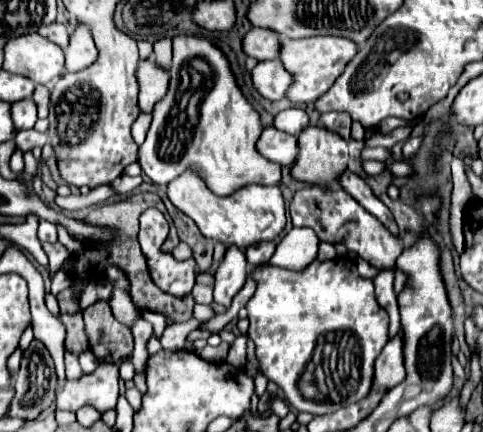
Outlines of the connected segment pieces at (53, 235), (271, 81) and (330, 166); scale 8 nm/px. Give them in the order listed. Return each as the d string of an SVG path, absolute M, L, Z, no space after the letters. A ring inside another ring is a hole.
M39 222L39 240L41 242L57 242L57 228L49 222Z
M279 58L259 62L251 70L251 78L253 78L253 86L267 100L283 100L285 92L289 90L289 84L293 84L293 74L281 66Z
M307 126L299 134L299 158L291 174L305 184L327 186L337 182L347 160L347 142L339 134L323 126Z

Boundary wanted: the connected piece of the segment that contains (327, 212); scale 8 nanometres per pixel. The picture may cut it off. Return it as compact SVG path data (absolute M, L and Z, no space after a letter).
M305 186L305 188L297 190L291 200L291 218L293 218L293 226L313 228L323 242L331 242L331 244L341 242L351 252L357 252L361 258L365 258L369 264L373 264L381 270L373 278L375 296L377 296L377 302L389 312L389 318L391 318L389 334L395 336L401 328L397 294L393 292L395 258L403 252L399 236L393 236L373 214L365 212L365 208L361 208L361 204L357 204L357 200L353 200L353 196L349 196L341 186L333 186L333 188Z

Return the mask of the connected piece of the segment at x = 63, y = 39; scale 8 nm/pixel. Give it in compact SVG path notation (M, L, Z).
M53 24L53 26L45 26L41 28L39 32L43 38L59 44L61 48L67 48L67 40L69 40L69 32L67 32L67 26L63 24Z

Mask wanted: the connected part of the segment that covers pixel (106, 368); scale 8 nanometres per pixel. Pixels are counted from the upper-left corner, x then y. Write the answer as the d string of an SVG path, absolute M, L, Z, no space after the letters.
M101 362L95 372L83 374L81 380L67 380L65 388L57 394L57 408L77 412L89 404L101 414L115 408L119 396L119 366Z

